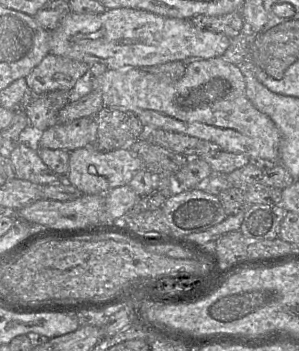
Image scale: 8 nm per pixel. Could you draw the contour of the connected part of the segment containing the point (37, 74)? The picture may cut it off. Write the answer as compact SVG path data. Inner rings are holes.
M49 53L25 79L32 96L55 90L70 91L89 66L85 62Z

